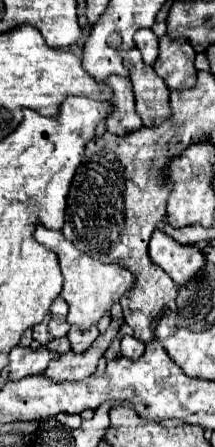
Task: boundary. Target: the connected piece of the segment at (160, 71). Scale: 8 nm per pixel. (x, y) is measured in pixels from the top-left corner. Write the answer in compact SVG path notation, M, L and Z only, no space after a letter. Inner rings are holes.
M159 37L159 57L153 65L155 73L167 83L169 91L189 89L197 81L197 69L193 63L195 49L187 39Z

